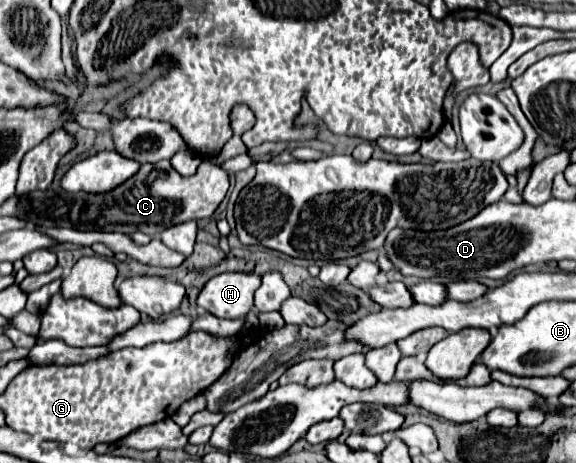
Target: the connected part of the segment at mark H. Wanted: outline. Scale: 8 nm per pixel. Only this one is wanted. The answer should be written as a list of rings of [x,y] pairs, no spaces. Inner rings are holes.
[[[219,274],[205,284],[197,304],[217,318],[245,318],[253,310],[253,294],[259,284],[261,276],[257,274]]]

